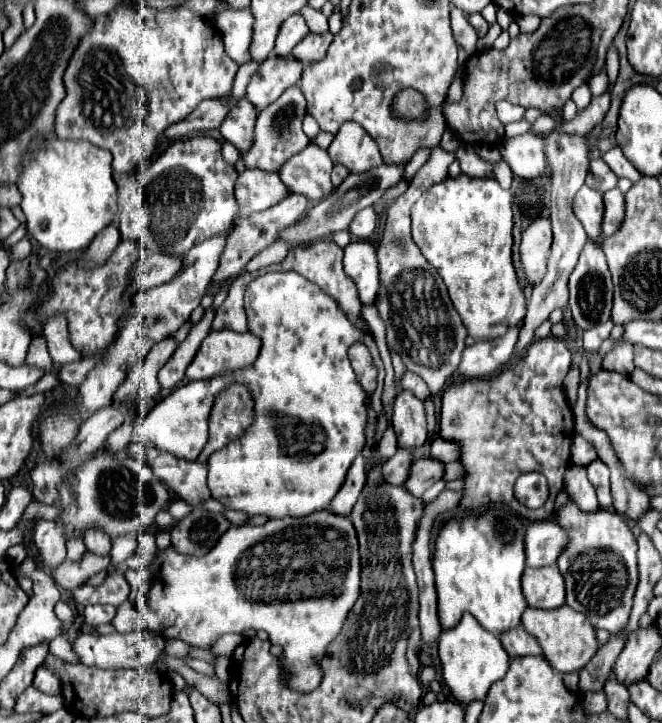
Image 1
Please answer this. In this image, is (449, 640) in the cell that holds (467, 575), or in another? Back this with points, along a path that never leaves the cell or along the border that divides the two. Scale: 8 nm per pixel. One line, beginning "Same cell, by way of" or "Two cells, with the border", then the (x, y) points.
Two cells, with the border (443, 630), (455, 628), (463, 618), (463, 615), (470, 613), (488, 632), (500, 637)

